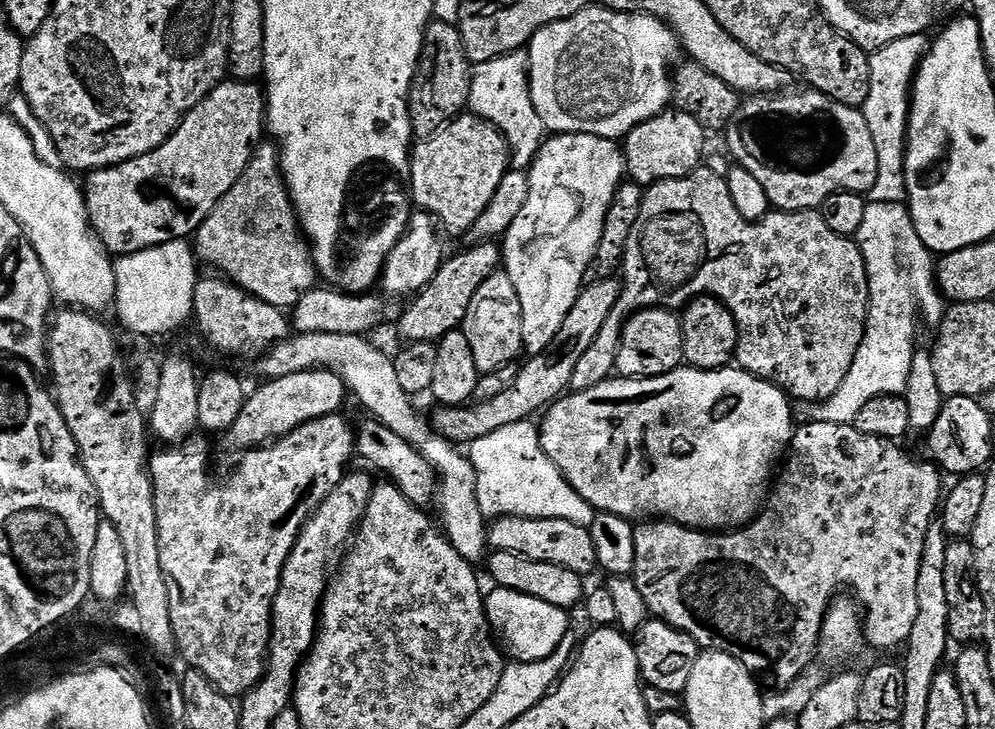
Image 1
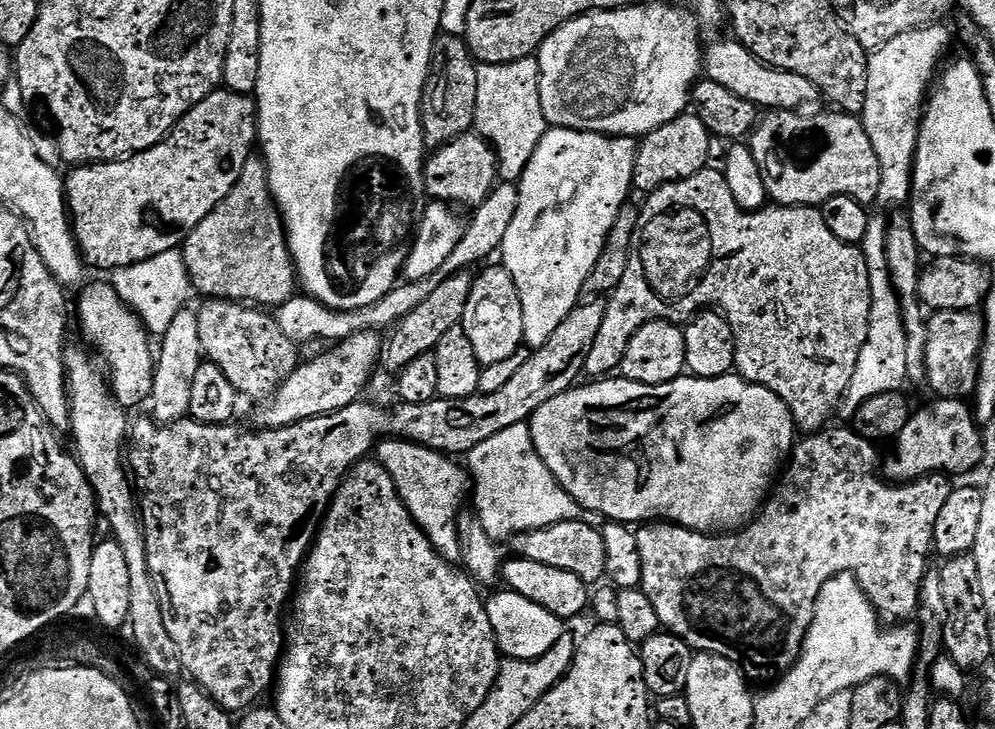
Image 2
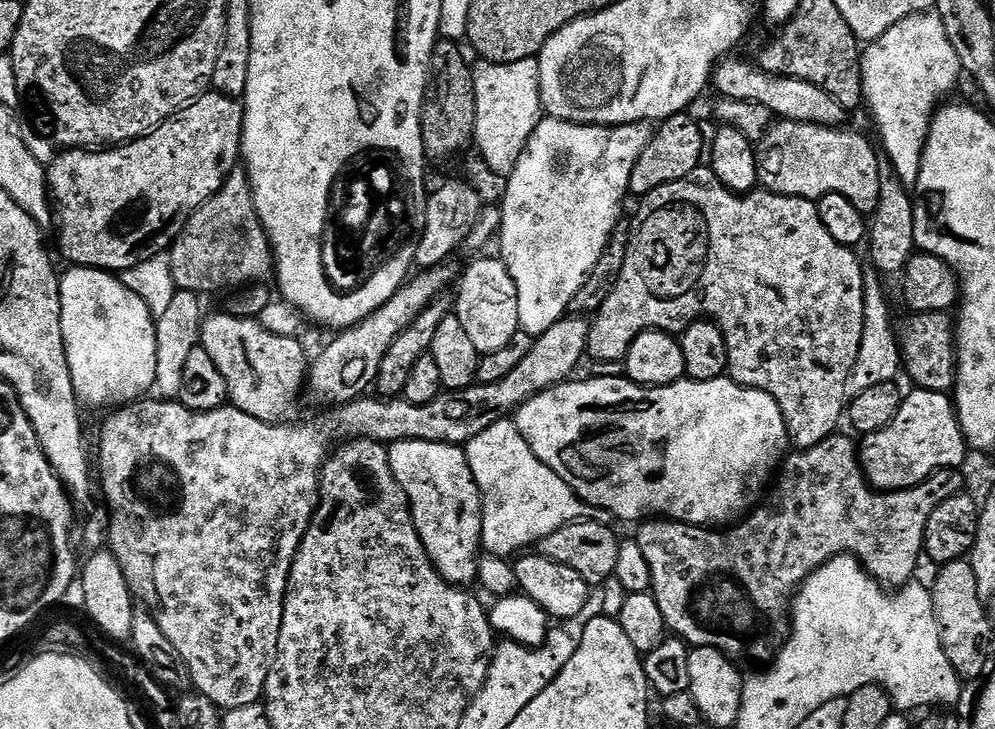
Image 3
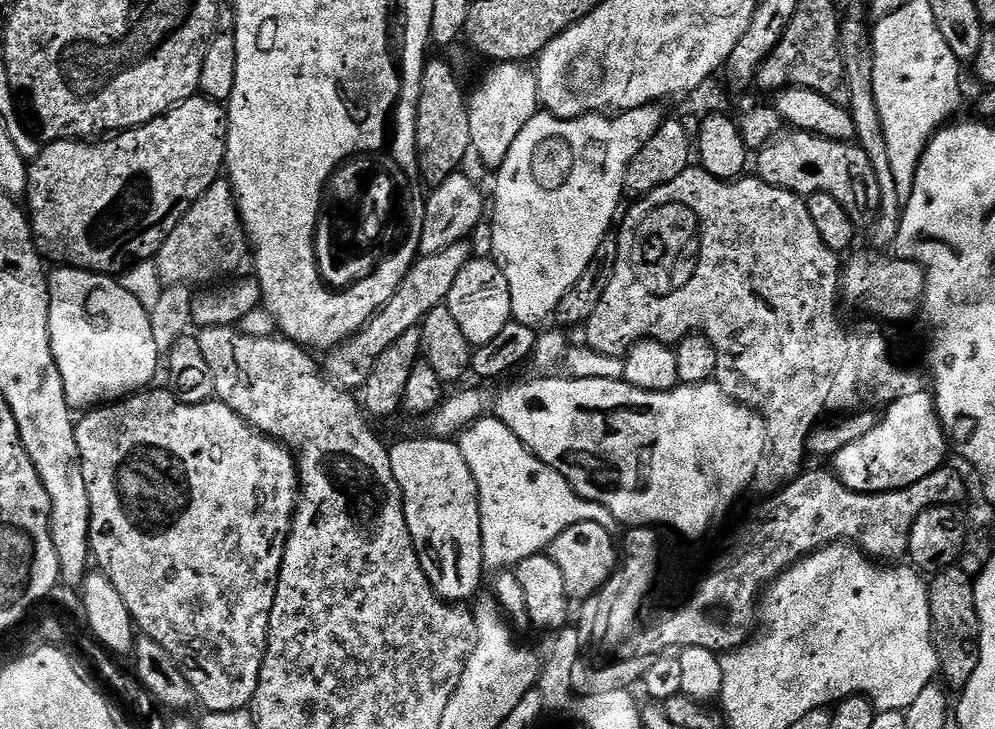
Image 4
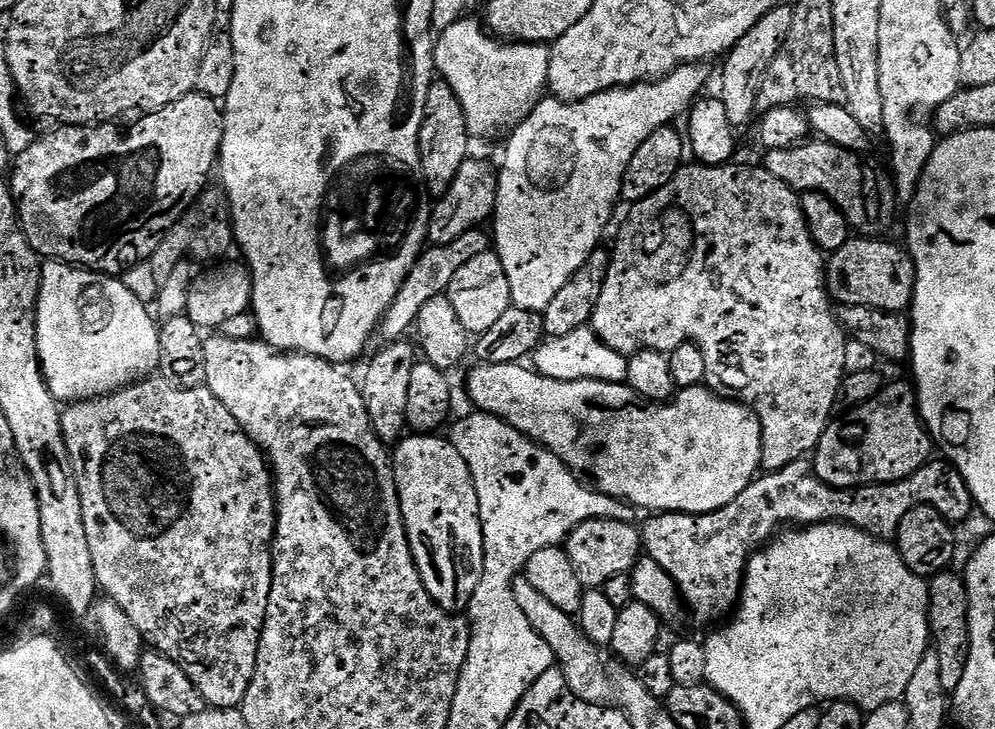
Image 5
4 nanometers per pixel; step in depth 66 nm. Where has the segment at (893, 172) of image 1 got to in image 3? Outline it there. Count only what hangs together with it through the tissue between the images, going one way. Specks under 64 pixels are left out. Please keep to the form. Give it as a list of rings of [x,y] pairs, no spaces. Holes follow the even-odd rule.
[[[929,10],[923,14],[902,18],[902,22],[890,26],[890,30],[882,34],[882,38],[869,43],[863,49],[860,76],[864,79],[862,96],[866,101],[866,108],[868,104],[873,118],[876,119],[880,140],[884,143],[883,155],[892,160],[894,170],[905,186],[915,185],[924,157],[924,147],[928,141],[928,132],[932,128],[932,118],[936,115],[941,101],[948,98],[943,96],[950,95],[960,76],[962,77],[960,59],[954,46],[950,46],[950,38],[946,38],[946,26],[942,26],[940,15],[935,10]]]

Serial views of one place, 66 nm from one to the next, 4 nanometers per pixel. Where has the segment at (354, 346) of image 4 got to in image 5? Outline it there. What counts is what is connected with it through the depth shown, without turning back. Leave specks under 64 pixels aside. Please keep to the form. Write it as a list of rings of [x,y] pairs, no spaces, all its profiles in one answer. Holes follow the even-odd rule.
[[[475,228],[459,235],[454,242],[431,245],[421,253],[417,263],[408,273],[394,302],[388,307],[387,313],[381,320],[380,332],[386,336],[387,341],[401,339],[415,325],[422,307],[426,306],[430,299],[443,295],[451,287],[454,275],[472,258],[491,249],[492,238],[484,232],[485,229]]]

